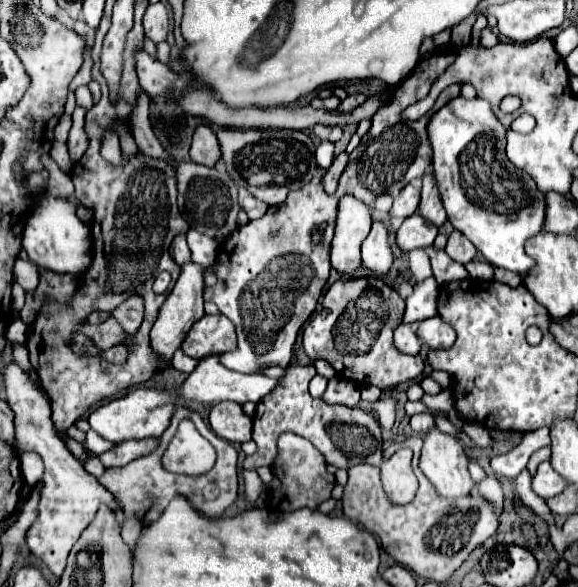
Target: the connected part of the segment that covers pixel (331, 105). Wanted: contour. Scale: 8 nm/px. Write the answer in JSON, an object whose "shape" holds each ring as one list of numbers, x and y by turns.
{"shape":[[330,96,330,98,312,98,312,102,310,102,314,108,326,108,326,110,336,110,338,108,338,104,340,104,340,98,336,98,336,96]]}

